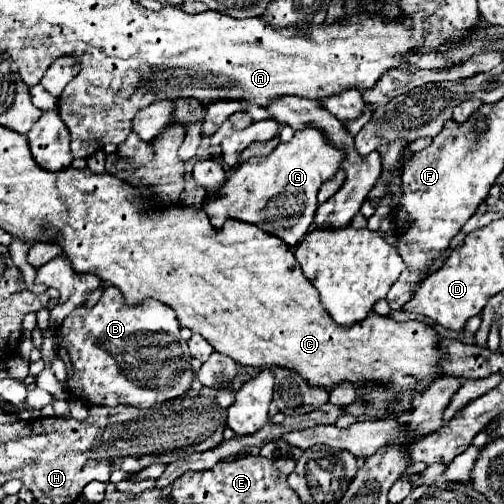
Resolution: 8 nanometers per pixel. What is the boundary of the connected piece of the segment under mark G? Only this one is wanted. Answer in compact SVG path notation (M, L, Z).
M305 126L295 132L291 142L279 142L271 154L253 156L233 170L221 188L221 194L209 198L203 204L203 210L215 228L221 228L227 218L235 218L257 224L261 230L295 246L313 224L321 184L339 170L343 158L345 152L329 144L323 130Z

